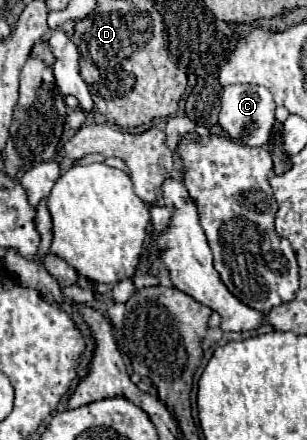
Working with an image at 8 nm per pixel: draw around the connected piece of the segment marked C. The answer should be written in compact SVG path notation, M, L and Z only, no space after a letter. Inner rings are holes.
M230 85L222 93L222 107L220 107L220 127L236 141L248 147L266 145L270 139L270 131L274 127L274 111L276 103L272 93L260 85Z

